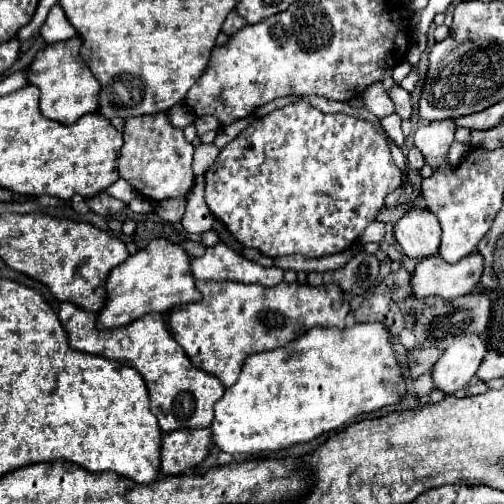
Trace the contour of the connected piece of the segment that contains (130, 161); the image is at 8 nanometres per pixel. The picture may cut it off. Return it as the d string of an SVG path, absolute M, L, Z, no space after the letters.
M167 112L125 118L123 140L125 144L117 162L119 176L127 180L141 196L159 202L165 198L183 198L189 194L195 182L195 174L191 170L193 144L185 140L181 128L175 128L169 122Z

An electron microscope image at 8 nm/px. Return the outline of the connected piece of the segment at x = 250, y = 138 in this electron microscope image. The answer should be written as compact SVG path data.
M297 102L297 104L287 104L279 110L273 110L271 114L263 118L257 118L247 130L243 130L235 140L231 140L219 152L215 164L205 172L205 200L211 214L219 218L243 246L257 248L265 256L271 256L271 258L281 258L281 256L291 256L291 254L303 254L307 258L313 258L313 256L339 254L339 252L349 250L357 242L357 238L363 234L363 230L385 208L387 194L391 194L399 184L401 184L401 170L395 166L389 154L389 144L385 136L379 134L369 122L347 116L347 114L325 114L307 102Z

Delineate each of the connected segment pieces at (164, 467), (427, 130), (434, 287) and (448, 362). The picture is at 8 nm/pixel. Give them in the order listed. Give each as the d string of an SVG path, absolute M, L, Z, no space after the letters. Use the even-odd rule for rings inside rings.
M183 428L163 434L161 472L177 476L199 466L207 458L211 442L211 428Z
M453 120L443 122L431 122L425 126L419 126L415 132L415 148L423 154L425 164L433 168L433 172L447 174L453 166L447 160L449 146L453 142L455 124Z
M479 252L461 258L455 264L445 262L441 256L425 258L417 264L411 284L417 296L457 298L477 288L483 274L483 256Z
M477 334L457 338L433 366L435 386L447 394L459 392L471 382L487 354L485 342Z

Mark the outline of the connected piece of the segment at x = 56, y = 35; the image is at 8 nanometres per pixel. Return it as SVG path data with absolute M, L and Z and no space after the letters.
M55 6L55 8L49 12L45 24L41 26L39 36L43 38L45 44L55 44L55 42L63 42L63 40L75 38L75 36L79 36L79 32L69 24L65 12L63 12L59 6Z

